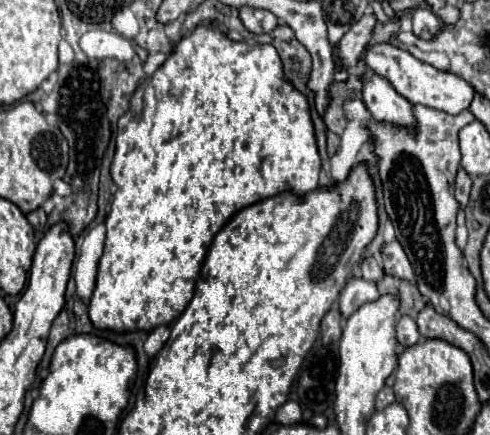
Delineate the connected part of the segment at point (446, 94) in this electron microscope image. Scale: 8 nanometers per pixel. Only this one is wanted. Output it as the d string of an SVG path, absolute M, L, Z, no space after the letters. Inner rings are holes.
M388 42L374 44L366 50L366 64L376 74L384 76L396 88L396 92L412 104L422 104L436 110L444 110L448 114L458 114L470 106L470 100L474 96L474 90L466 80L458 78L456 74L446 74L444 70L438 70L426 62L418 62L418 58L406 54L406 50L402 48L390 46Z

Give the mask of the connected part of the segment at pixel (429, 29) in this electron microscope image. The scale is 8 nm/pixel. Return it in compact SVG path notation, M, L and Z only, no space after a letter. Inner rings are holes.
M420 8L414 12L414 34L418 34L418 38L434 38L434 34L438 34L438 26L440 20L432 10Z

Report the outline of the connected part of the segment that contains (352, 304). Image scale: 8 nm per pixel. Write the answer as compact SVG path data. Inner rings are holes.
M350 278L344 286L344 290L340 292L340 314L344 318L348 318L354 310L358 310L358 306L362 306L364 302L372 302L380 296L378 288L374 282L364 280L364 278Z

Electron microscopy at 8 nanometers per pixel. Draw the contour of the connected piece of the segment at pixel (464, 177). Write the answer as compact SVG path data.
M458 170L456 176L456 200L460 202L460 206L464 208L470 200L470 188L472 188L472 178L466 174L466 170Z

